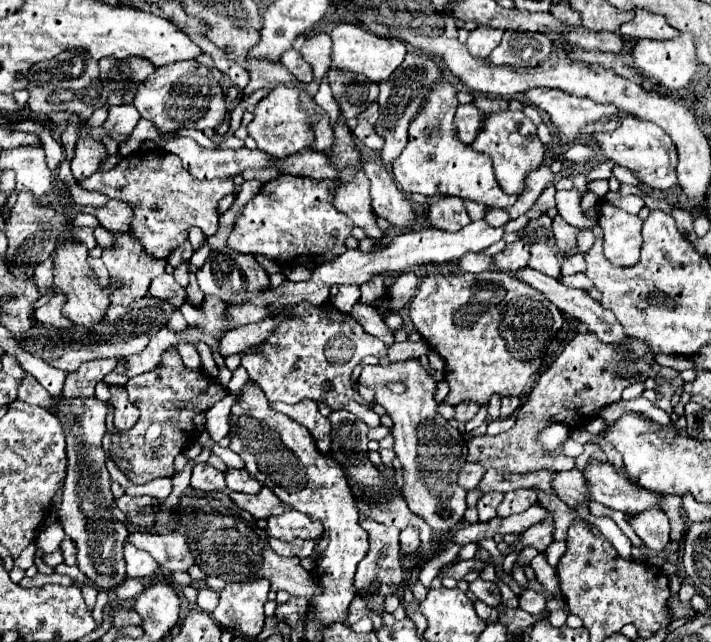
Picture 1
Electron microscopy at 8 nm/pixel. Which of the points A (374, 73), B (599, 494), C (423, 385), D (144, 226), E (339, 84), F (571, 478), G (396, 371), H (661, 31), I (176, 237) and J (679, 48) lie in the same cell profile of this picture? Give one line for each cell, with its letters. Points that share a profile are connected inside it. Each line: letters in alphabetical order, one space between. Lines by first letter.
A
B
C G
D I
E
F
H
J

